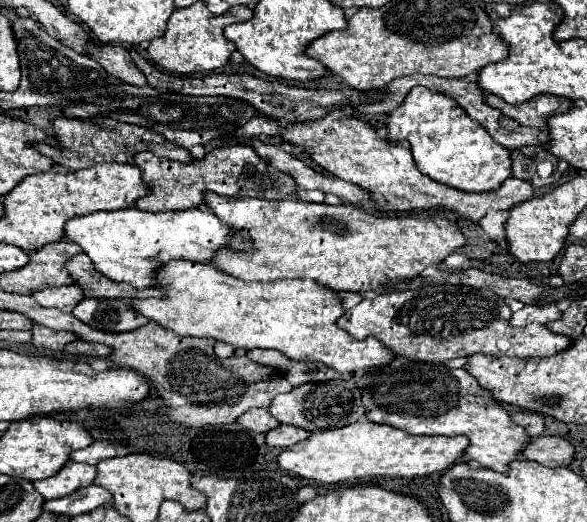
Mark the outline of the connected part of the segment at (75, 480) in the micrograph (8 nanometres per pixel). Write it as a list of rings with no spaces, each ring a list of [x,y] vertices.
[[[68,461],[64,465],[64,469],[60,473],[56,473],[54,477],[34,481],[34,487],[36,487],[36,491],[40,491],[50,501],[50,499],[66,497],[66,495],[70,495],[82,487],[88,487],[94,483],[94,479],[96,479],[96,467],[94,465]]]

